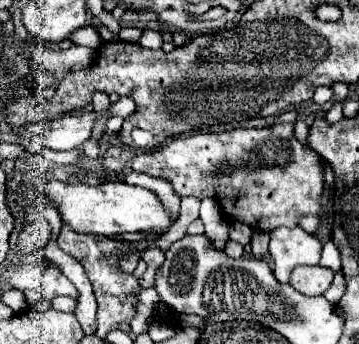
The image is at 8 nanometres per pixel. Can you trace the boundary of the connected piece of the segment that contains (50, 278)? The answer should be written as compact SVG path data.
M59 268L43 270L39 282L41 282L41 296L43 298L53 300L55 296L69 296L69 298L79 296L77 288L63 276L63 272Z

